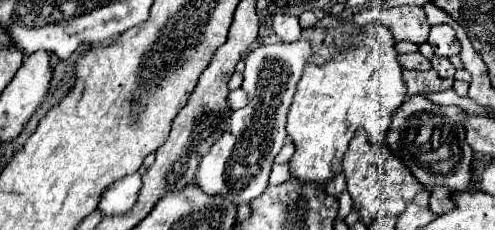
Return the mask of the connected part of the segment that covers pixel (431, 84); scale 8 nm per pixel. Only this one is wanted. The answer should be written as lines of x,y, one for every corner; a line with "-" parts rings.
403,69
403,81
407,83
407,95
429,95
453,87
453,79
441,79
435,69
429,71

